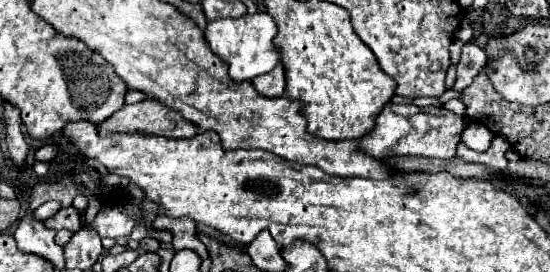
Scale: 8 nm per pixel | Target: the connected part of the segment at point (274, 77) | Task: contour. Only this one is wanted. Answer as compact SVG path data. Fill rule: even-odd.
M278 64L274 72L268 72L266 76L258 76L258 80L252 80L254 88L268 98L278 98L286 90L286 78L284 78L284 66Z

